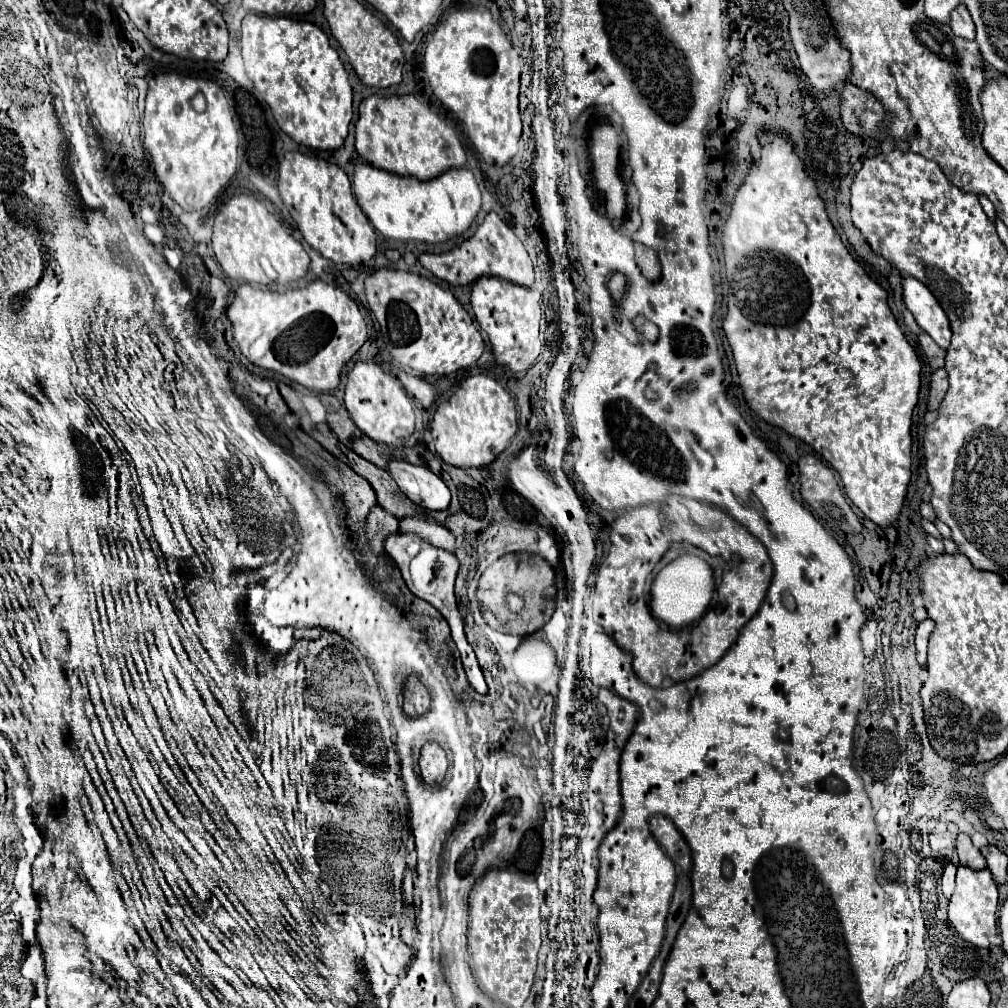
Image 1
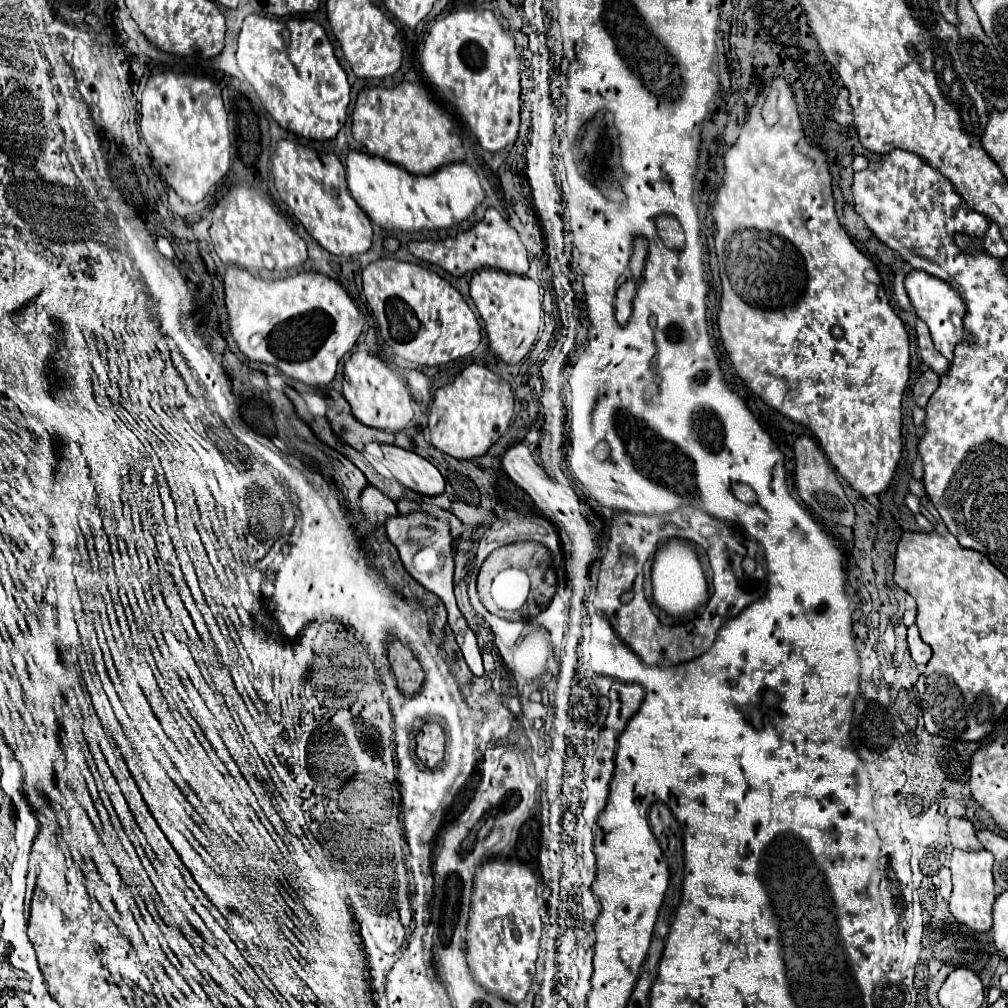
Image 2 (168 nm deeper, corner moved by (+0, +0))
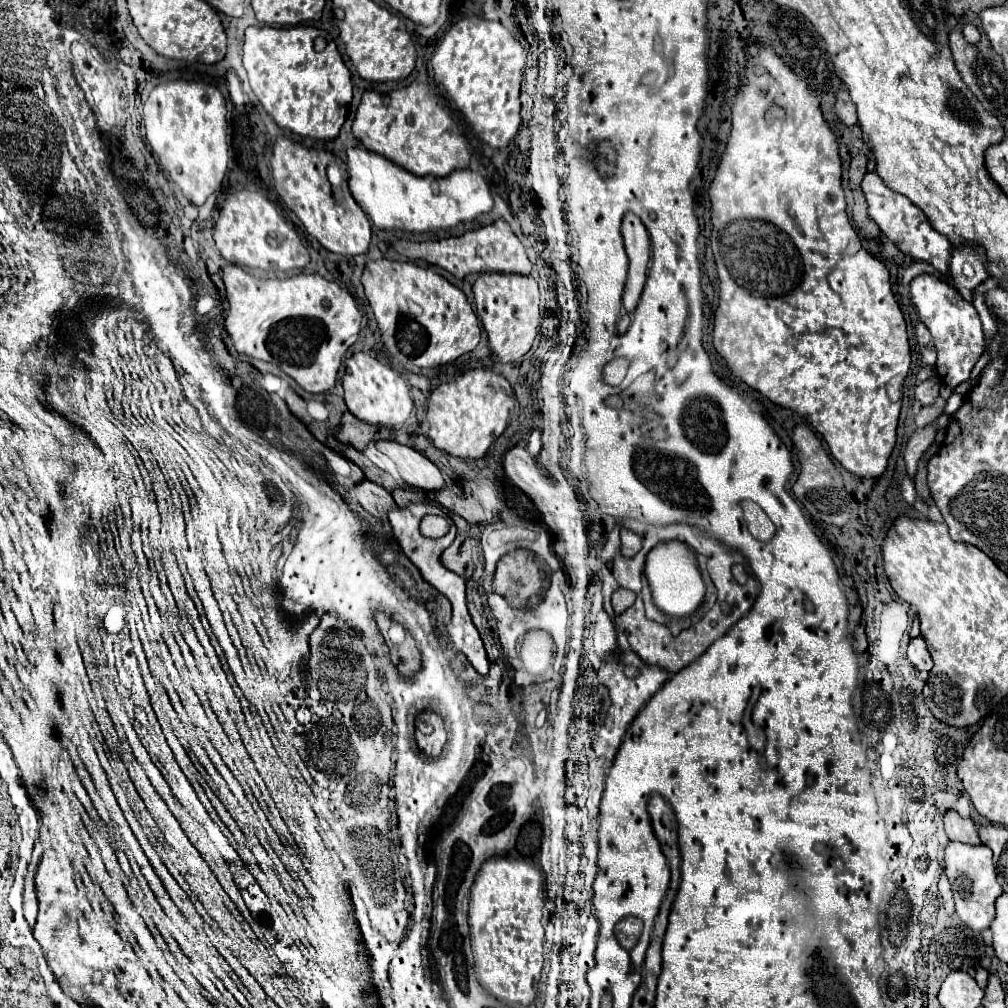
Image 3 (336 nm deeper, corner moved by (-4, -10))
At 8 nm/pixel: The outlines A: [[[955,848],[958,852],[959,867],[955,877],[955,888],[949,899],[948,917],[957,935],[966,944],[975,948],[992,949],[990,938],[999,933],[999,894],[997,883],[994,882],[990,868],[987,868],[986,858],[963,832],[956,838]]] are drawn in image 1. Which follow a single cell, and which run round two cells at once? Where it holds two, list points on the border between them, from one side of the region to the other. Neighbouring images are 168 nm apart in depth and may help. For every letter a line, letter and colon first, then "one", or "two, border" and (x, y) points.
A: two, border (960, 865), (962, 864), (974, 870), (986, 868)

